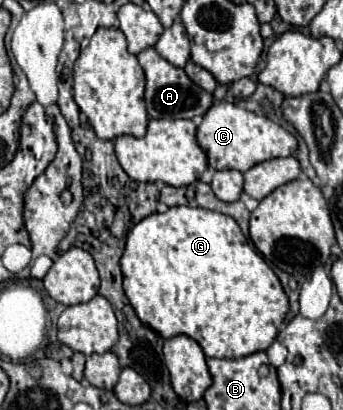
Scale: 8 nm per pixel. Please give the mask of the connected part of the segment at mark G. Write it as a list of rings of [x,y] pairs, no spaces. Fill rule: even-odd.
[[[185,205],[169,207],[165,213],[153,213],[149,217],[145,217],[143,221],[139,221],[127,233],[127,245],[125,245],[125,251],[123,251],[123,257],[121,257],[121,273],[123,273],[125,293],[129,297],[131,307],[137,311],[141,323],[153,327],[157,333],[161,333],[167,339],[175,337],[175,335],[187,335],[187,337],[195,339],[201,345],[201,349],[207,357],[237,359],[237,357],[245,357],[245,355],[251,355],[251,353],[257,353],[257,351],[265,351],[273,343],[273,339],[277,337],[279,325],[283,323],[283,317],[289,309],[289,301],[287,301],[287,295],[281,287],[281,281],[277,279],[273,269],[263,261],[263,257],[249,245],[249,241],[241,233],[239,225],[235,223],[235,219],[229,217],[229,215],[217,213],[217,211],[203,209],[203,207],[185,207]]]

